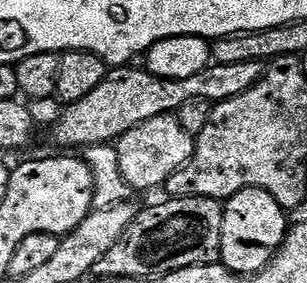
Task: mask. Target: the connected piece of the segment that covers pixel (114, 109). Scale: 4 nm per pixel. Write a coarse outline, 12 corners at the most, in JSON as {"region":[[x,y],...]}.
{"region":[[266,61],[159,78],[117,66],[52,125],[65,150],[112,145],[192,100],[258,84]]}

